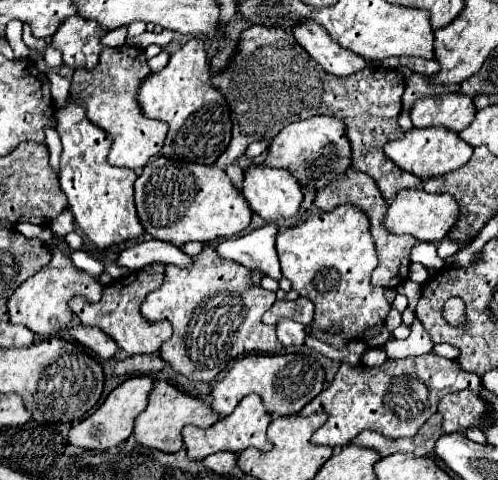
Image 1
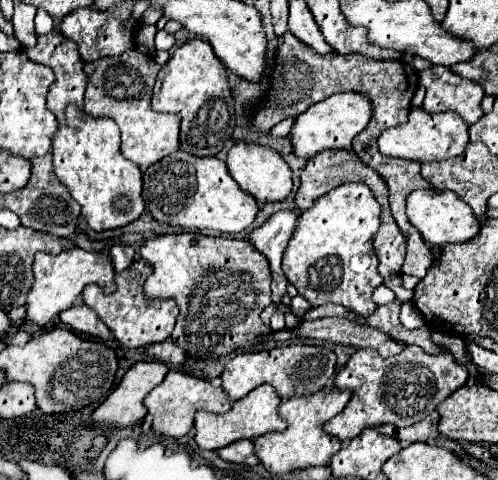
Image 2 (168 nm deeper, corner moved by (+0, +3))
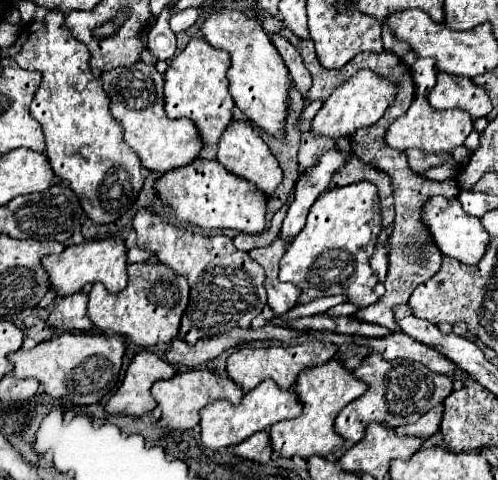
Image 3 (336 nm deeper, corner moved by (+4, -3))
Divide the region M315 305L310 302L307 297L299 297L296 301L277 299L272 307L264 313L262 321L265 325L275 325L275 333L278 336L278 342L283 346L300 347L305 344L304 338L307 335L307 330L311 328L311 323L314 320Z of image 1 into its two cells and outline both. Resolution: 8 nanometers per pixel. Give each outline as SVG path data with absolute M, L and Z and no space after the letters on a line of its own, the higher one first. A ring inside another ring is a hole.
M299 297L296 301L277 299L272 307L264 313L262 321L265 325L275 325L281 318L292 319L305 326L307 330L311 328L314 320L315 305L307 297Z
M281 318L278 323L275 323L275 333L278 336L278 342L283 346L300 347L305 344L304 338L307 335L307 329L297 321L292 319Z

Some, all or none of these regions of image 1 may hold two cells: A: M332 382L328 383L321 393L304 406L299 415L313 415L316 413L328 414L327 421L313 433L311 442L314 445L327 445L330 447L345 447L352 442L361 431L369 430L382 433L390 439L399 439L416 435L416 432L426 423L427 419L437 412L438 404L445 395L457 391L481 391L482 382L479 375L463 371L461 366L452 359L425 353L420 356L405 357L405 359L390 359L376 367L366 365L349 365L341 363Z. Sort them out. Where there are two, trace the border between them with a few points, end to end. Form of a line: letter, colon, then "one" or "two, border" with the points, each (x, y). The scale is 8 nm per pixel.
A: one

